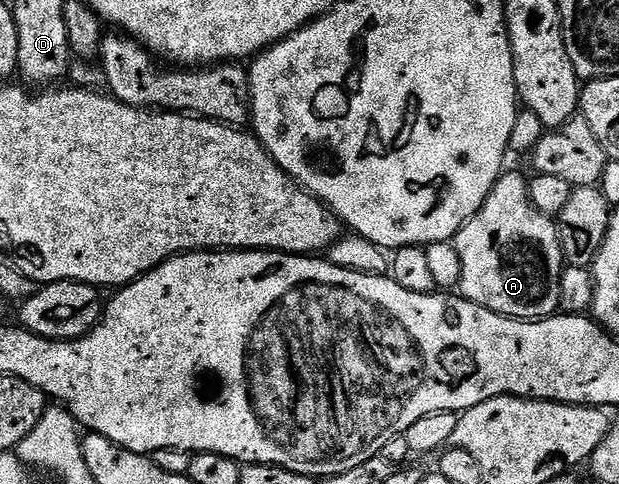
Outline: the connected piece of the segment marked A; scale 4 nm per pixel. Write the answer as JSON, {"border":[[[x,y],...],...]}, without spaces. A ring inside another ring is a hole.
{"border":[[[510,171],[503,172],[497,183],[492,187],[488,199],[484,199],[480,211],[476,211],[476,215],[472,215],[472,219],[468,219],[468,223],[464,223],[464,227],[460,227],[460,231],[454,237],[452,244],[456,255],[460,255],[462,278],[458,284],[458,289],[460,290],[461,296],[465,297],[466,300],[476,303],[488,311],[501,313],[503,317],[517,317],[519,321],[541,321],[542,318],[553,317],[559,312],[560,283],[562,282],[562,271],[564,268],[560,235],[558,234],[555,218],[545,217],[540,211],[536,211],[536,207],[530,201],[530,187],[525,176],[522,178],[518,173],[510,173]]]}

